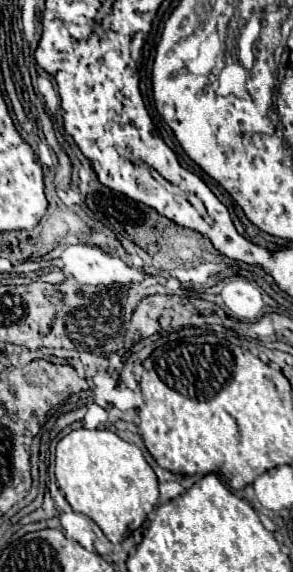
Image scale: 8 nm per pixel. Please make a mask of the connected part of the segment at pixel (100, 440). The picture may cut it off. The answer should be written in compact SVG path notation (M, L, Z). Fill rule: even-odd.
M83 427L83 429L75 429L69 435L65 435L57 443L55 477L57 477L59 489L63 491L65 499L73 507L73 511L91 517L101 527L101 531L107 535L107 539L113 543L121 543L135 529L139 529L143 525L143 521L147 519L147 515L153 513L153 509L159 503L157 475L151 469L151 465L145 461L141 449L135 447L133 443L123 441L115 431L109 431L109 429L89 431Z

